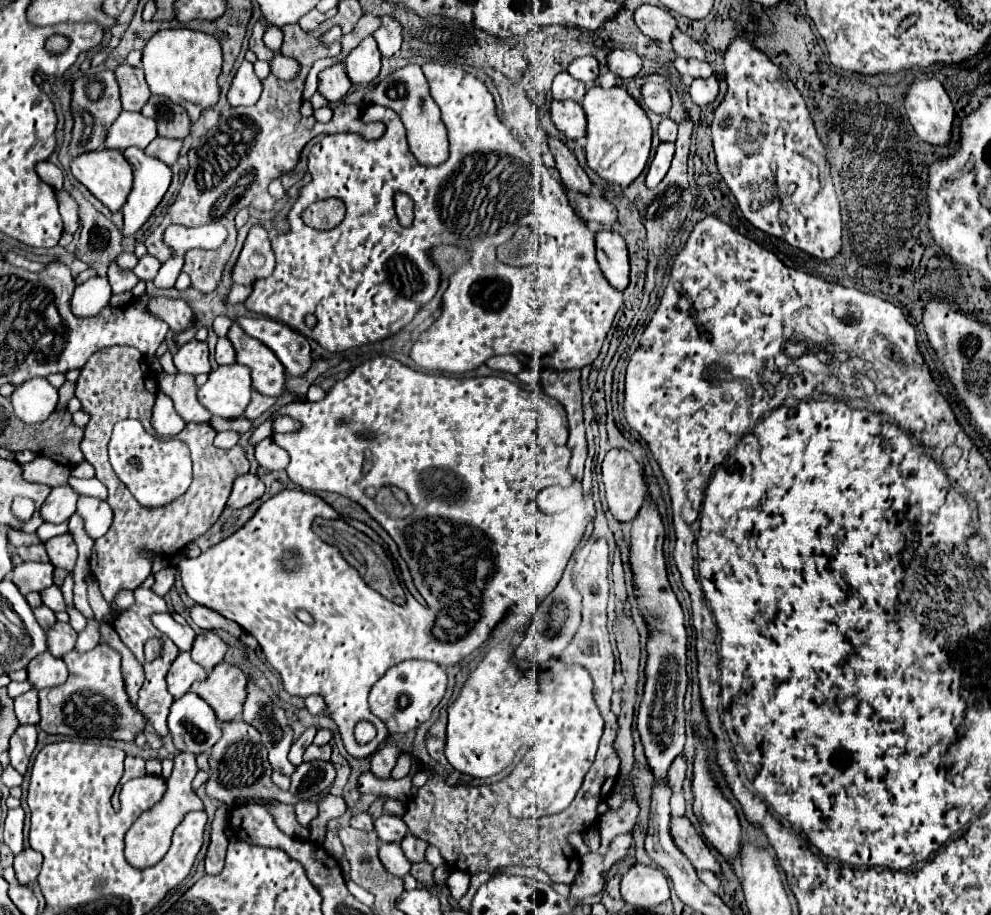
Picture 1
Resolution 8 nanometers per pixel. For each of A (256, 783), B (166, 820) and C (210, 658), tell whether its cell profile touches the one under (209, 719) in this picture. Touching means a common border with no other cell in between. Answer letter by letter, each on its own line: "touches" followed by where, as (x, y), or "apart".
A: touches (219, 739)
B: touches (185, 751)
C: apart

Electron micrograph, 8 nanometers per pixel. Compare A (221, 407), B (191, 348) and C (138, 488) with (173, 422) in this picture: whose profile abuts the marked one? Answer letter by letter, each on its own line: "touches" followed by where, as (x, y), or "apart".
A: apart
B: apart
C: touches (167, 436)

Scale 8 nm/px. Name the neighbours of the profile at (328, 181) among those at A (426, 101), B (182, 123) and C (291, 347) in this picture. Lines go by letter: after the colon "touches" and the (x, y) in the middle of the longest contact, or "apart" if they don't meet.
A: touches (405, 129)
B: apart
C: touches (288, 327)

